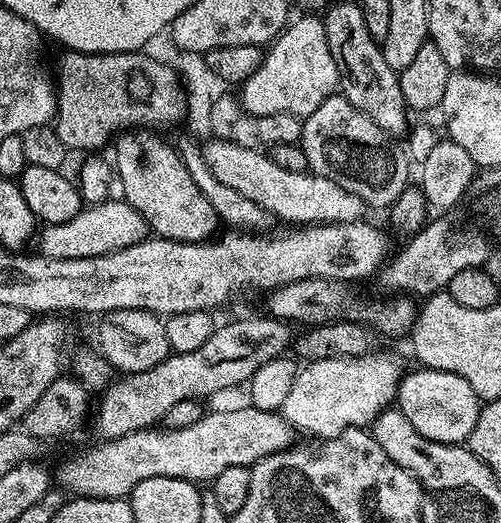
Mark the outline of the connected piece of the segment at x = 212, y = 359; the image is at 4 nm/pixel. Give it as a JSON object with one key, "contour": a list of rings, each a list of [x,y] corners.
{"contour":[[[240,318],[237,322],[217,325],[216,330],[195,352],[169,353],[162,364],[146,368],[146,372],[124,374],[103,387],[100,403],[95,403],[96,430],[101,439],[126,436],[163,423],[166,412],[178,400],[208,400],[211,394],[243,387],[262,364],[285,357],[294,342],[293,327],[277,318]]]}

